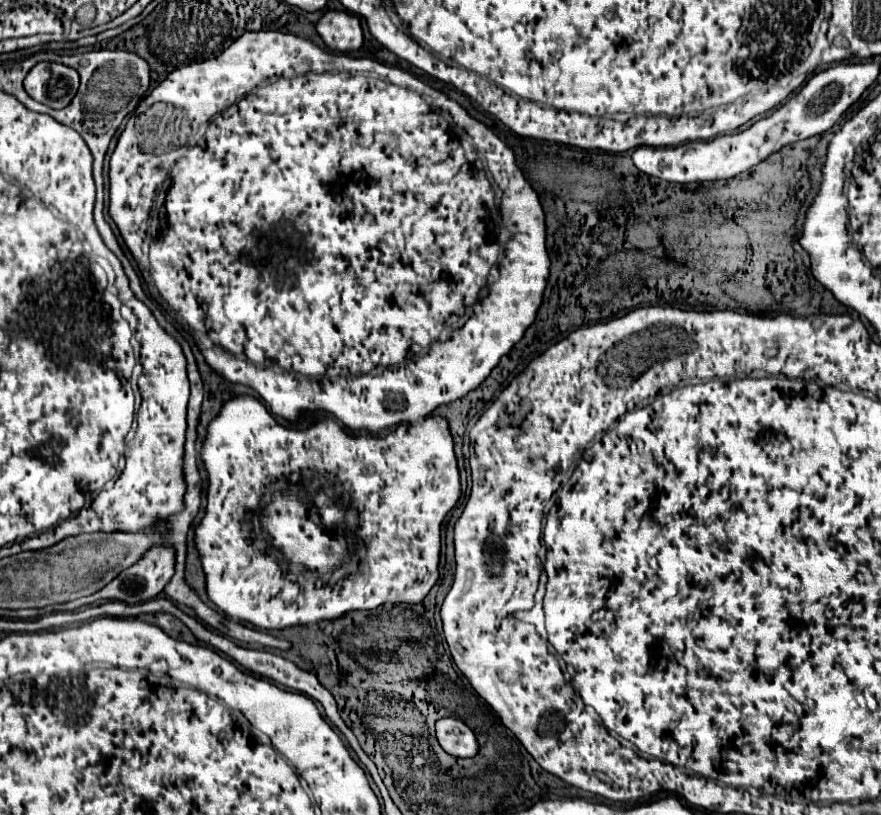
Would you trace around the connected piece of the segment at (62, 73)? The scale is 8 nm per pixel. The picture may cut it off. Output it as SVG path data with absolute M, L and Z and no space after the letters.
M39 62L29 70L23 88L33 100L59 110L69 106L77 94L79 74L65 64Z

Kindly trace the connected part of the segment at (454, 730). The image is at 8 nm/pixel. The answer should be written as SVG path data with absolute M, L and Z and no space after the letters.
M441 718L435 724L437 742L441 748L457 758L471 758L477 754L479 746L475 740L475 734L467 724L463 724L457 718Z

